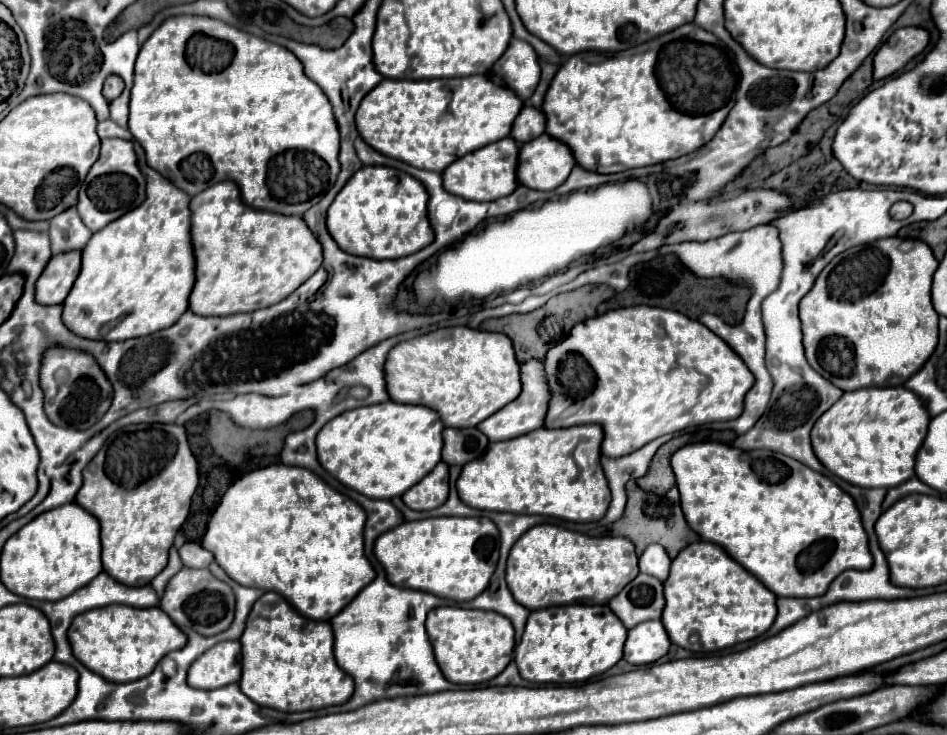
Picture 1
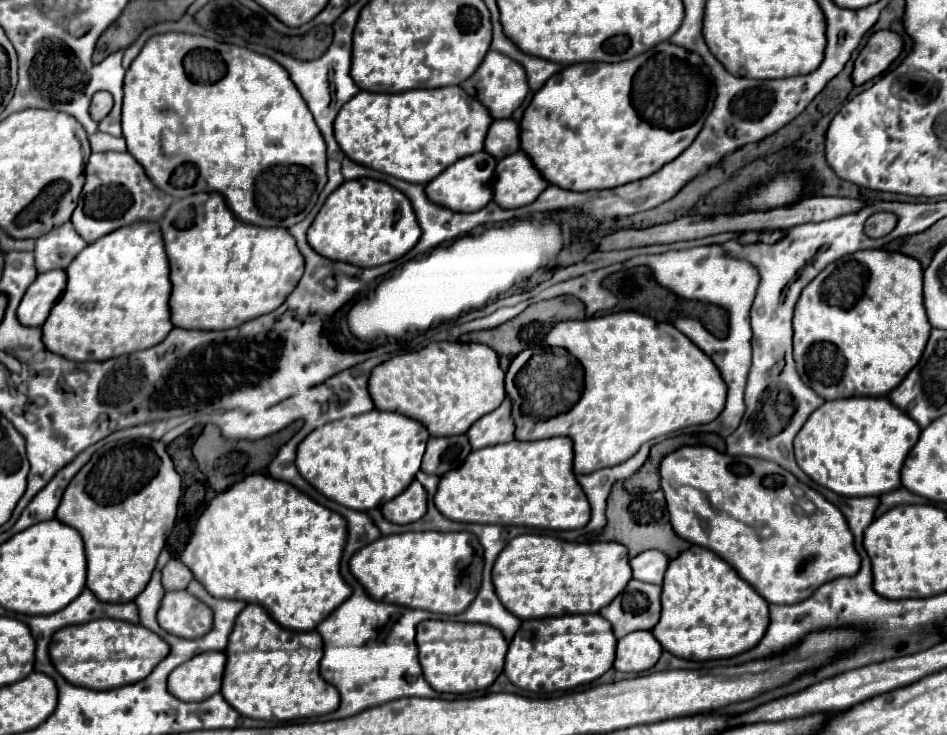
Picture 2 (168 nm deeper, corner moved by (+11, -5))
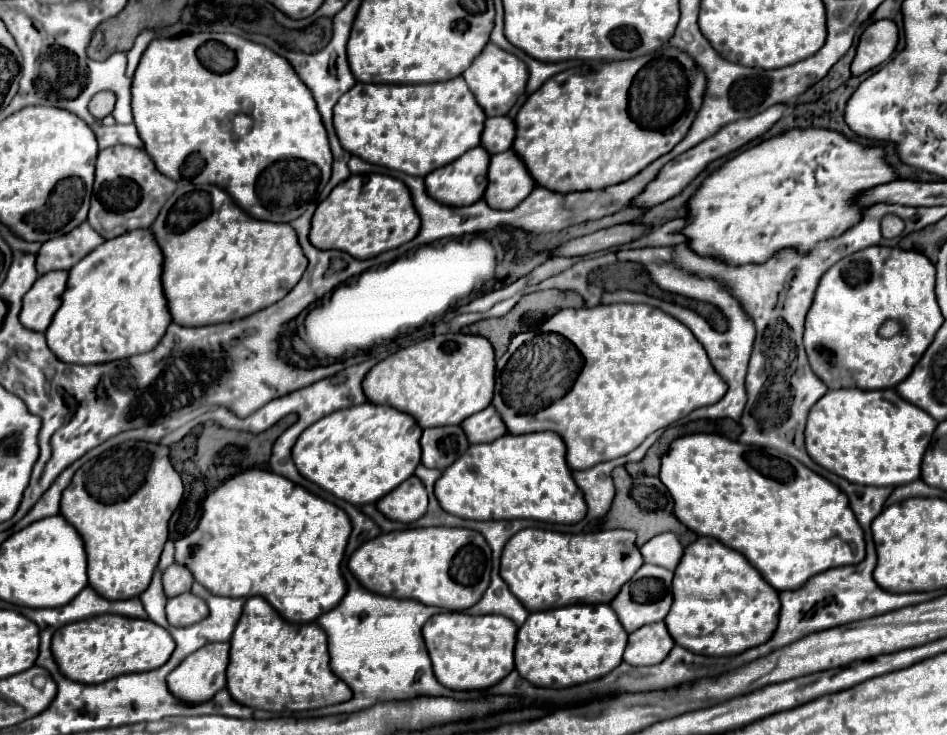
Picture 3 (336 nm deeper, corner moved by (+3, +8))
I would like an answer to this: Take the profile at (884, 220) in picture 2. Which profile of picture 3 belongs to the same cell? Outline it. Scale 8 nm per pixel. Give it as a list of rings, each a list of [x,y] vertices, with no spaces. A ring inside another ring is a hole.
[[[888,214],[886,218],[882,218],[882,236],[884,236],[884,238],[894,238],[894,236],[898,236],[902,230],[904,230],[902,218],[898,218],[898,216],[894,216],[894,214]]]

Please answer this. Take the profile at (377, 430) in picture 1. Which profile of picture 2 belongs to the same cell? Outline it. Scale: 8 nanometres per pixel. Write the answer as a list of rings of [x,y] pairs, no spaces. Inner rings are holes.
[[[368,411],[344,417],[312,431],[296,453],[296,469],[318,493],[354,511],[380,507],[400,495],[420,471],[428,431],[400,413]]]

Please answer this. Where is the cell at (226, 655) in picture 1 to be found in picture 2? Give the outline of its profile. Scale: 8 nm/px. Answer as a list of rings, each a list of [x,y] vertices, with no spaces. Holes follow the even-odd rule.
[[[206,651],[182,663],[168,675],[168,691],[180,701],[204,701],[220,691],[226,655]]]

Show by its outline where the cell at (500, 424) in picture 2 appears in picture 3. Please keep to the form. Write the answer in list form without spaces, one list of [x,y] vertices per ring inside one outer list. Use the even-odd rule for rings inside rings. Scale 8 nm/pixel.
[[[488,406],[486,410],[466,418],[466,422],[462,422],[462,428],[468,434],[470,444],[492,442],[506,434],[506,424],[502,422],[502,416],[494,406]]]

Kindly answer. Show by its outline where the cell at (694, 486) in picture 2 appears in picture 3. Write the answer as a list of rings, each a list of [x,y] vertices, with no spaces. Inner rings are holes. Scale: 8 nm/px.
[[[692,434],[692,436],[684,436],[684,438],[676,438],[668,450],[668,454],[662,458],[662,470],[660,470],[660,480],[664,482],[664,486],[670,490],[672,498],[674,498],[674,514],[676,518],[686,524],[690,530],[698,532],[700,536],[714,536],[720,538],[720,542],[724,542],[726,546],[738,550],[764,578],[766,582],[770,582],[770,586],[774,586],[776,590],[792,590],[798,588],[802,584],[806,584],[814,574],[820,574],[824,570],[836,568],[836,566],[846,566],[846,564],[858,564],[864,560],[866,550],[864,550],[864,534],[860,524],[856,522],[856,516],[848,504],[846,494],[834,486],[832,482],[828,482],[826,478],[818,476],[816,472],[808,470],[806,466],[802,466],[798,460],[788,458],[788,456],[776,456],[770,450],[764,448],[756,448],[756,446],[746,446],[740,442],[732,442],[720,434]]]

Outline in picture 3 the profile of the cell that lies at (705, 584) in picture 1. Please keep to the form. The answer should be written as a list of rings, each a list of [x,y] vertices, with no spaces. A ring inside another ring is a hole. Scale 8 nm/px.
[[[702,536],[684,550],[684,556],[674,570],[672,592],[674,602],[664,622],[674,642],[696,654],[740,654],[752,646],[764,644],[778,626],[778,592],[762,578],[762,574],[758,574],[758,570],[754,570],[754,566],[750,566],[750,562],[746,562],[746,558],[742,558],[742,554],[716,538]]]

